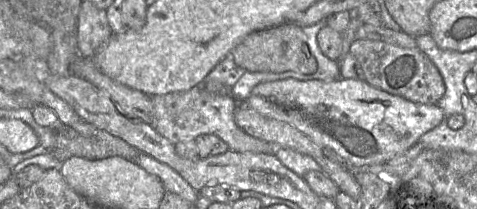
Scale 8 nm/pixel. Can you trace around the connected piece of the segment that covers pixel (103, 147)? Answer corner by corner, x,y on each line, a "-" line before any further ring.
84,121
67,125
57,122
49,128
54,134
50,155
60,163
73,157
101,160
119,156
134,161
140,153
122,139

